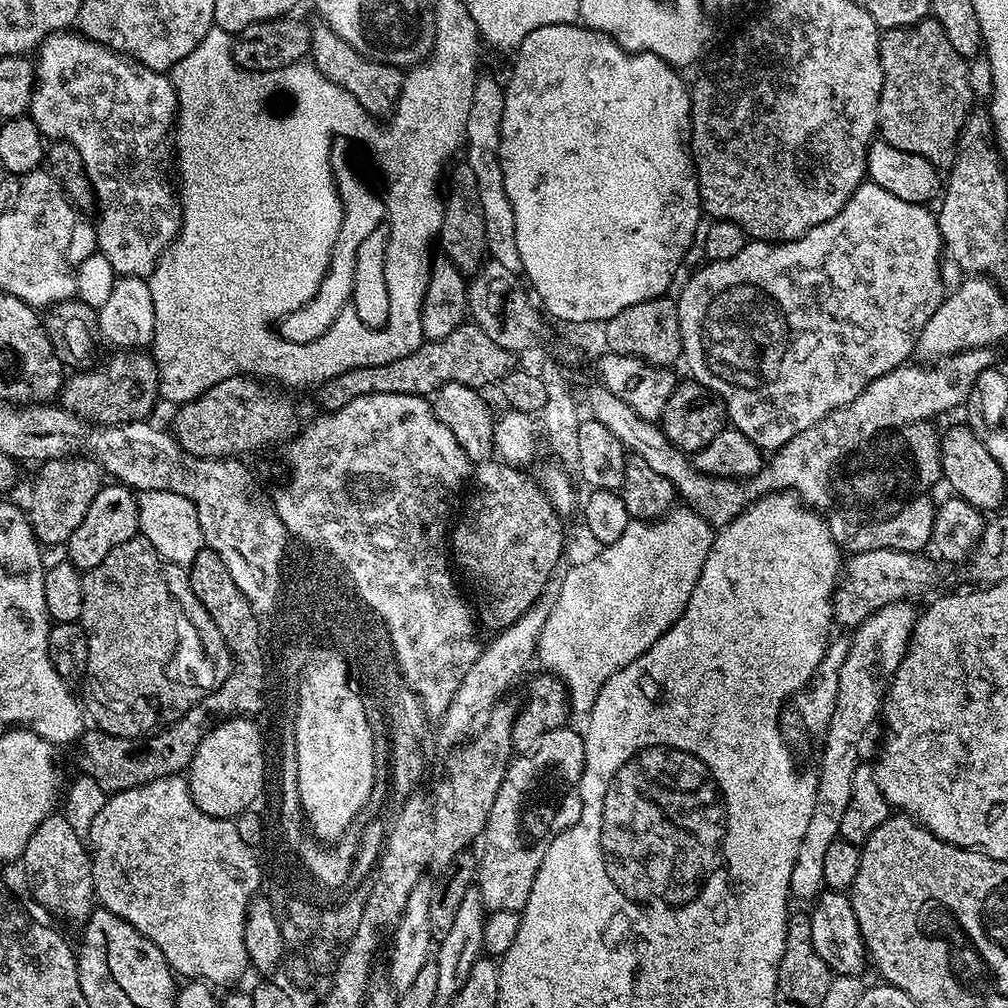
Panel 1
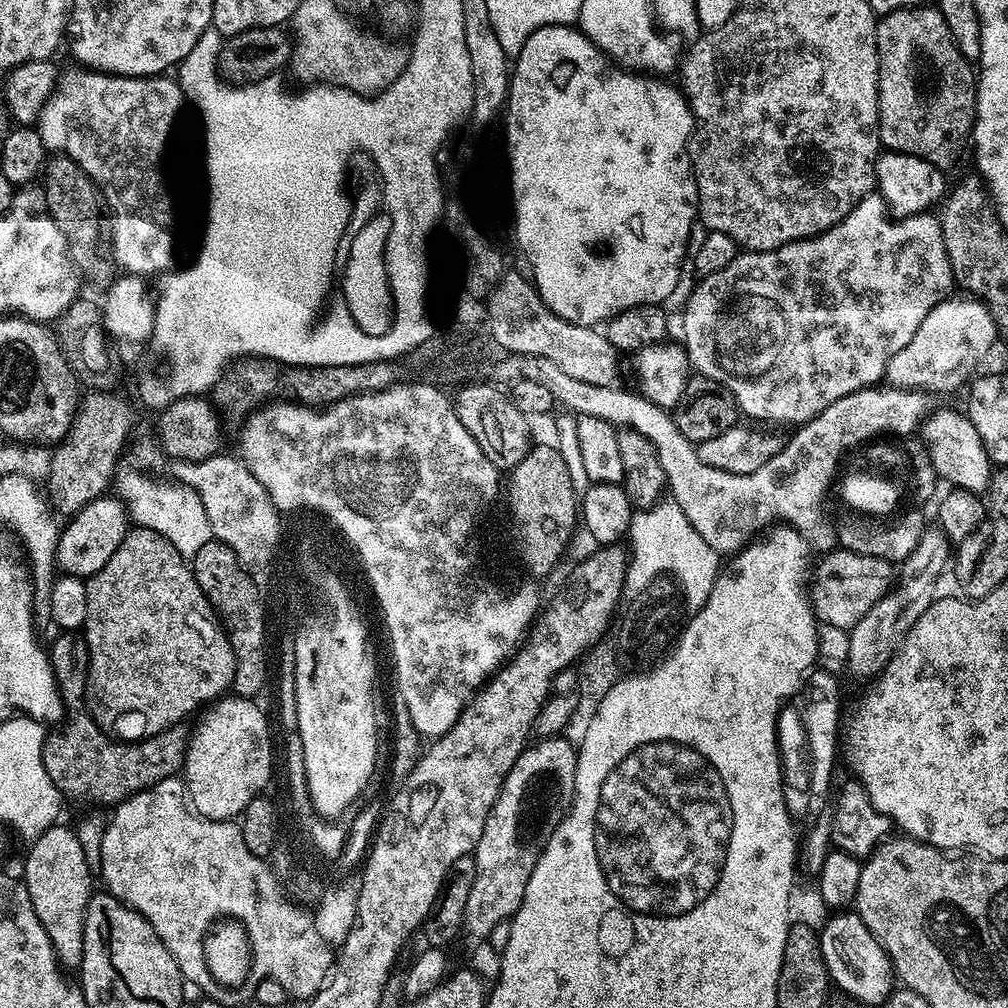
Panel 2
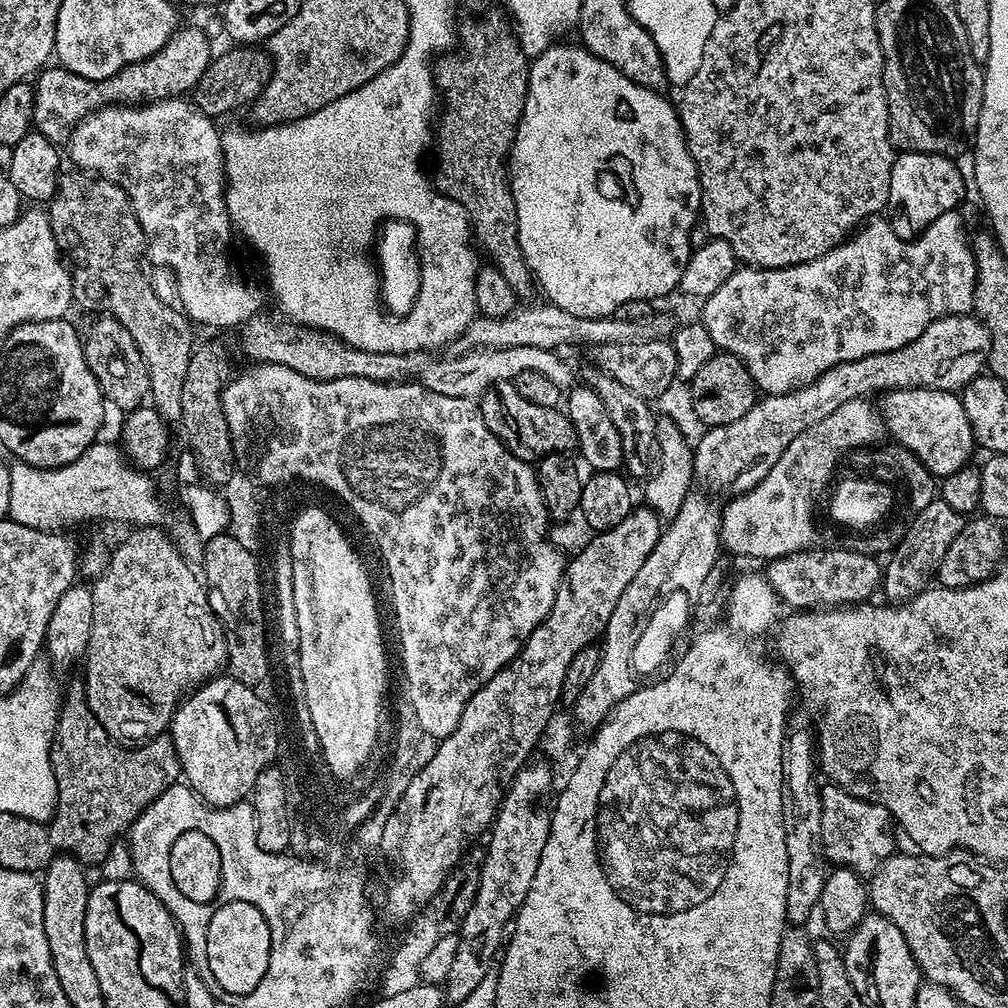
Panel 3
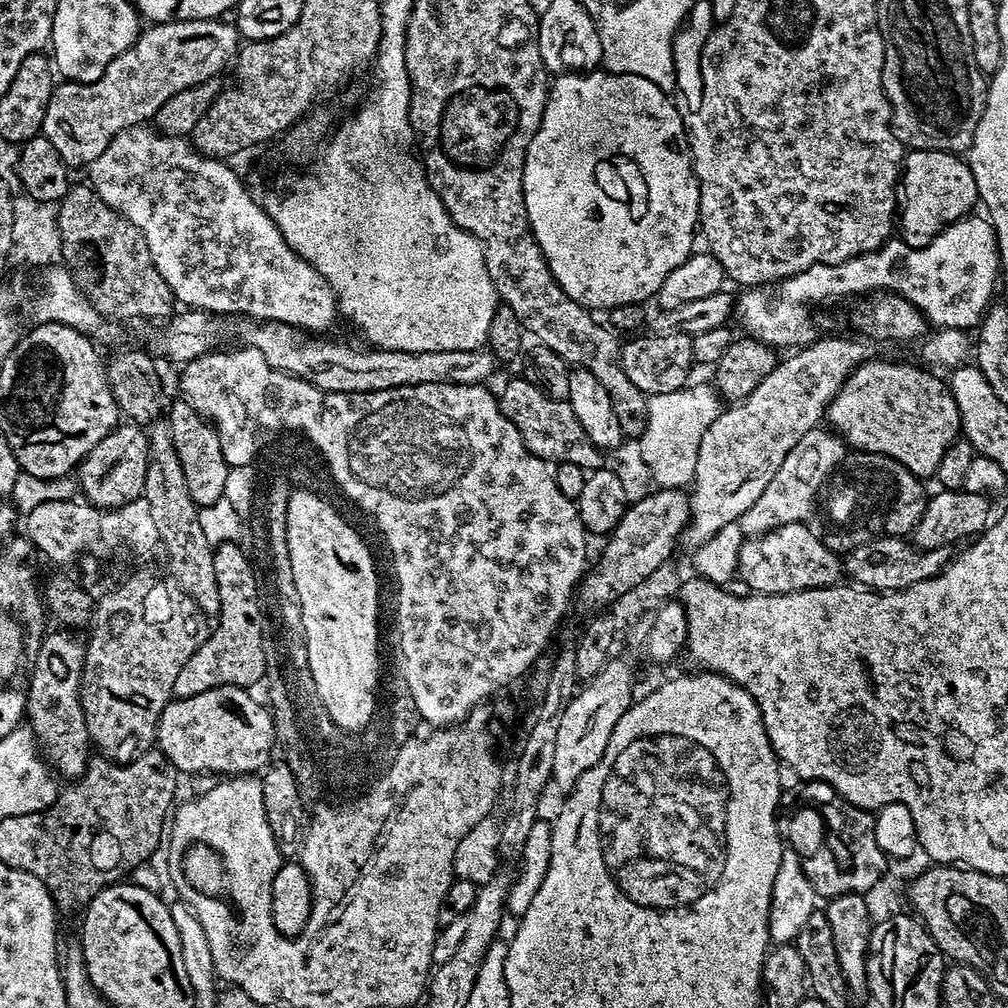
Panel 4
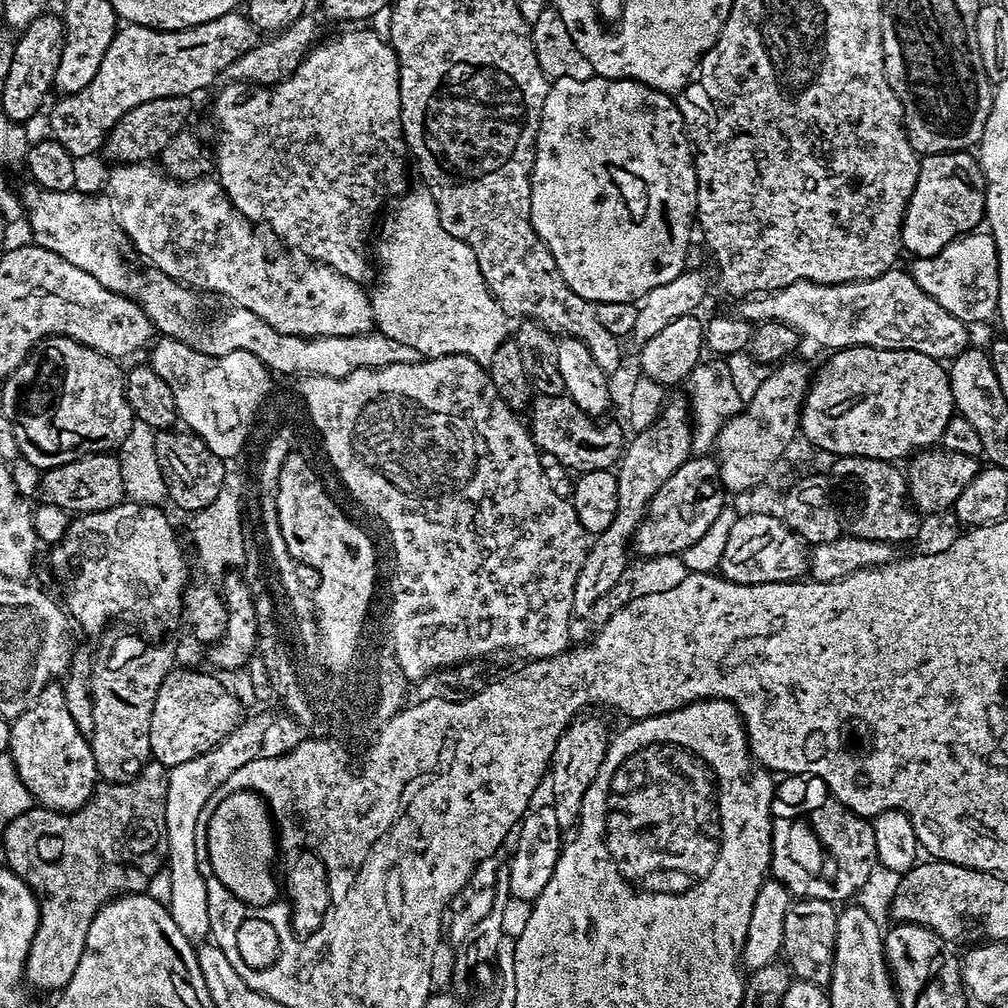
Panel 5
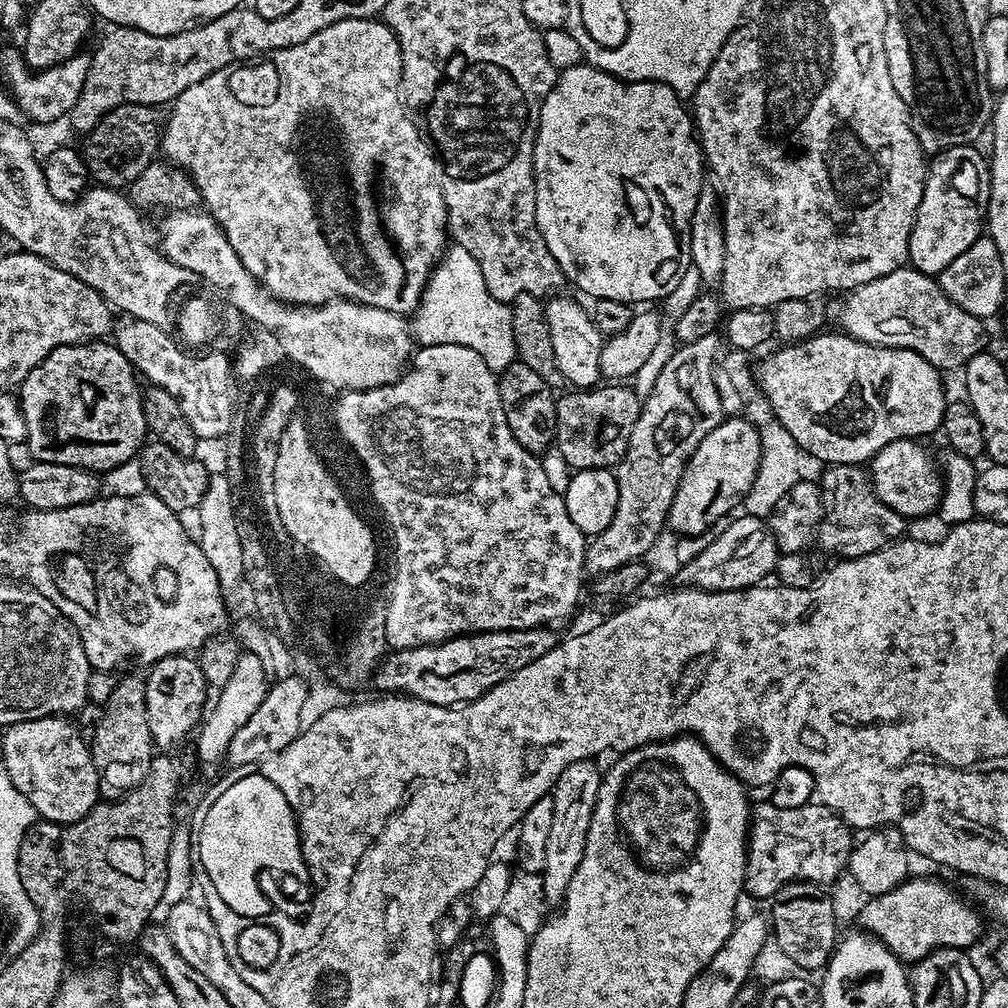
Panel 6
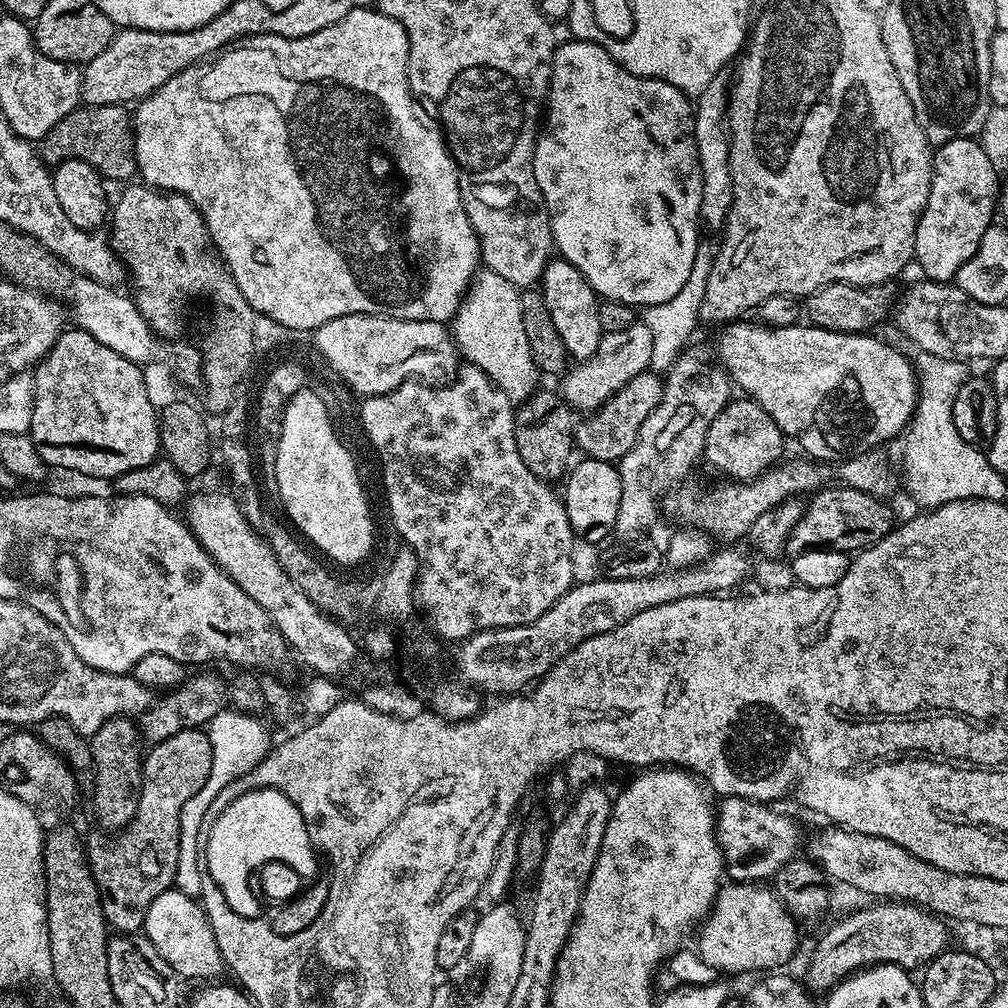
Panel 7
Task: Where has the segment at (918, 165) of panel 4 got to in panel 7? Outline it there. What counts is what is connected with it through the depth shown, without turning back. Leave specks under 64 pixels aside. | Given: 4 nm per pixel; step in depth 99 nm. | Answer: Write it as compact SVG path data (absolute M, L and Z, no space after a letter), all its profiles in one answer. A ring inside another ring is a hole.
M958 138L954 142L946 142L939 145L935 149L932 158L932 185L930 186L930 194L928 195L928 205L924 208L924 212L920 216L920 221L916 227L916 255L914 257L915 263L920 263L920 268L925 277L931 281L955 281L958 270L963 264L970 259L970 257L978 250L978 246L982 242L982 234L986 234L986 230L992 227L994 217L998 212L998 187L996 188L996 176L998 176L998 169L991 164L987 158L981 141L976 138Z

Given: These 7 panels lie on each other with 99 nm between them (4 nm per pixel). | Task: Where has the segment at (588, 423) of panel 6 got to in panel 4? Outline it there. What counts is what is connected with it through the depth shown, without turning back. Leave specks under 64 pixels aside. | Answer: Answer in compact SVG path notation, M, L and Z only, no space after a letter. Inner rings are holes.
M523 378L512 380L504 389L499 389L498 399L506 418L510 418L518 434L522 434L522 442L529 452L549 462L573 464L585 470L595 470L605 463L605 453L586 438L586 430L582 430L582 422L574 418L574 410L567 400L552 400Z

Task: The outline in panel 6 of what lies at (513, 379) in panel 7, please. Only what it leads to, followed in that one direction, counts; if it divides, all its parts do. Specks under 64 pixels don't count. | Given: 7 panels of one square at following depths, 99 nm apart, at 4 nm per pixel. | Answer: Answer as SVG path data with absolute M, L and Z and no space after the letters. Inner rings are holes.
M458 246L449 247L444 259L436 265L414 319L414 336L421 345L465 344L478 350L478 354L482 354L482 358L490 365L517 363L511 307L492 296L482 276L480 264Z

